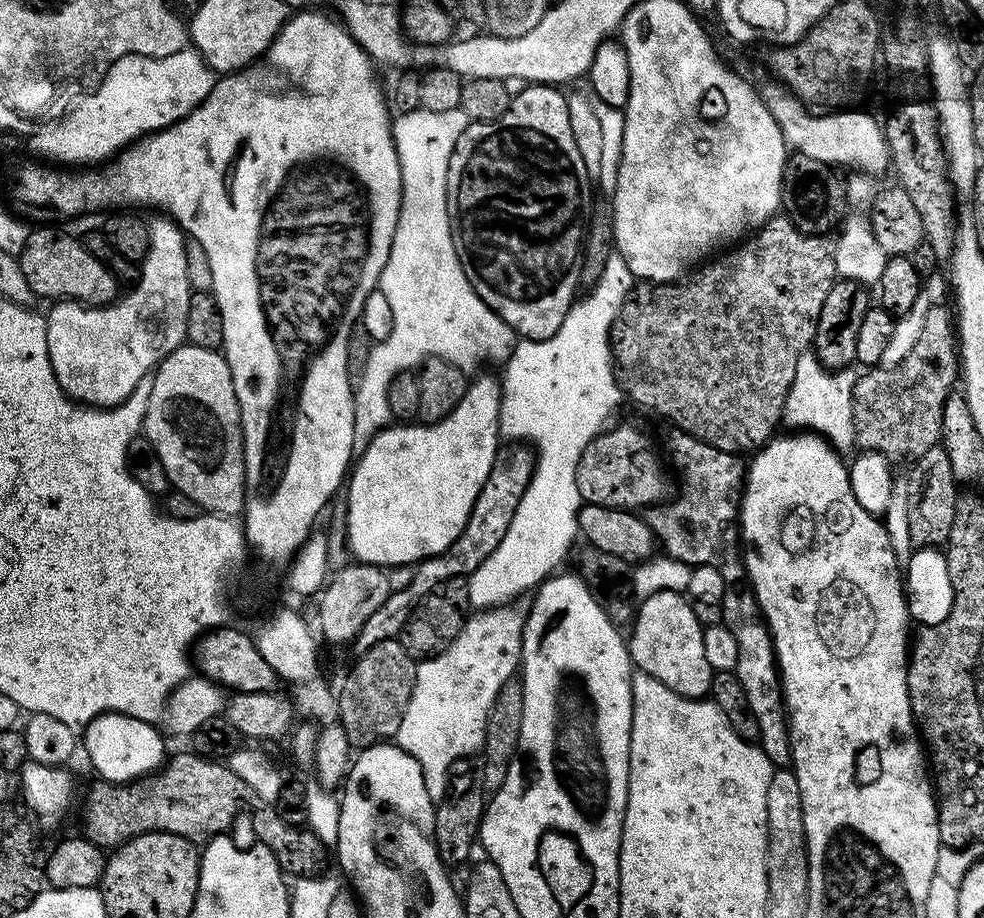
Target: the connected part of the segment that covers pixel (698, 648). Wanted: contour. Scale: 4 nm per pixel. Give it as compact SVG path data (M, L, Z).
M659 592L645 596L639 601L636 622L632 625L626 643L633 665L639 671L658 678L680 696L704 698L711 693L714 673L710 662L706 662L702 646L704 628L696 617L695 610L697 611L679 592Z

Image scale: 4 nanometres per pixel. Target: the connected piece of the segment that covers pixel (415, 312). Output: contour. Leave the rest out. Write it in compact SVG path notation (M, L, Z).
M419 107L414 112L399 113L391 121L392 141L400 163L400 213L394 230L394 240L390 246L390 258L386 258L386 266L380 275L378 292L379 295L384 295L384 300L388 303L388 312L392 315L392 329L381 344L380 341L373 343L366 358L366 366L354 384L352 401L356 450L364 449L377 432L389 427L392 415L388 405L388 391L390 382L399 372L415 369L428 357L437 356L458 366L464 373L472 374L479 364L484 364L487 360L508 361L518 343L516 331L498 314L494 314L494 310L490 310L490 306L486 306L482 298L478 298L454 250L448 217L446 174L450 166L450 154L454 154L454 146L458 138L462 138L462 130L466 130L469 123L468 116L460 107L441 112L431 112Z

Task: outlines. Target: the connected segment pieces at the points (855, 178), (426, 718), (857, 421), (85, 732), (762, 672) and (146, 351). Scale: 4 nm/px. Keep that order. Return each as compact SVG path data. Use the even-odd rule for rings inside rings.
M854 172L845 179L847 204L851 209L841 223L838 240L834 242L836 272L841 279L856 281L867 288L879 285L882 273L886 268L888 253L882 249L874 237L871 222L871 208L880 190L876 188L875 180L869 173Z
M516 600L469 615L458 638L447 650L427 657L416 665L414 690L411 691L410 702L407 703L406 713L402 716L402 723L398 726L394 740L422 766L423 782L432 803L437 804L444 797L448 787L448 774L453 764L463 756L477 753L484 745L485 726L494 699L505 682L519 669L521 636L529 607L527 601Z
M943 303L934 304L930 310L926 310L926 322L922 326L922 334L918 338L918 342L914 342L914 350L910 350L910 354L906 354L906 358L902 358L902 362L898 362L898 366L893 368L873 367L863 377L862 375L856 381L856 388L852 391L852 405L854 406L854 430L856 431L856 443L863 451L877 452L887 458L889 462L897 462L896 460L908 460L919 458L922 454L926 454L926 450L937 447L941 443L940 431L942 430L942 410L946 406L946 398L957 387L958 373L960 372L960 357L958 355L958 335L956 333L956 325L954 323L954 312L951 307L944 308Z
M117 712L96 716L82 730L82 750L101 779L113 784L128 783L157 771L166 760L168 750L156 726L147 720L131 718Z
M672 426L667 430L662 448L666 456L668 451L680 475L680 493L647 509L646 519L667 559L681 560L689 566L712 564L722 574L728 585L724 590L722 620L734 638L738 638L738 662L734 671L738 682L742 682L742 690L746 690L754 718L758 718L759 747L772 759L773 765L787 765L792 758L792 747L788 741L788 713L784 707L784 689L780 687L776 652L772 649L772 634L761 617L751 587L732 588L732 584L743 581L746 576L742 567L742 541L737 535L740 497L744 494L746 479L745 461L740 461L743 459L737 453L718 450L681 428Z
M171 218L151 221L148 250L138 268L138 279L128 292L110 304L85 306L74 300L62 300L46 312L46 346L54 374L69 400L93 408L115 408L131 392L137 391L142 376L151 373L161 360L181 347L186 340L186 310L190 310L192 287L186 274L185 233Z

